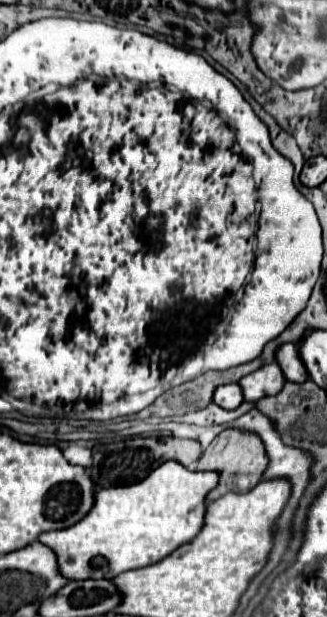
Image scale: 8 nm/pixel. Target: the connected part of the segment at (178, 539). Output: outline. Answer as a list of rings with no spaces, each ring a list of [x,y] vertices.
[[[166,461],[140,483],[96,489],[96,507],[88,513],[88,519],[64,531],[48,531],[40,535],[40,541],[56,551],[60,571],[64,571],[68,579],[114,579],[124,571],[154,565],[180,545],[196,539],[206,521],[206,495],[218,485],[218,479],[218,471],[198,471],[182,467],[178,461]]]

